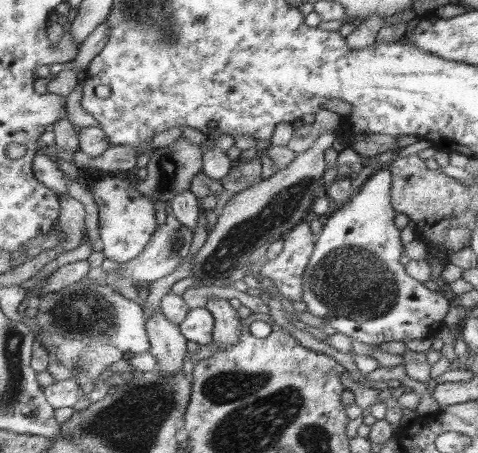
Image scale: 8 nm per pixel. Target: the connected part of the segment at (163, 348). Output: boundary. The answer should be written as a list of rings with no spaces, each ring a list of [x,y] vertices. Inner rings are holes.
[[[160,311],[144,319],[147,330],[148,350],[157,360],[156,368],[162,374],[175,374],[182,371],[184,357],[188,355],[187,338],[181,333],[178,324],[170,322]]]

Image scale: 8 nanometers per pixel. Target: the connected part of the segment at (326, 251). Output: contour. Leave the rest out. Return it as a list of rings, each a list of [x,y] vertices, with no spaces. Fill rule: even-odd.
[[[379,168],[346,204],[326,220],[322,231],[317,234],[312,256],[302,276],[302,301],[306,303],[308,312],[323,318],[337,332],[347,334],[350,339],[364,344],[380,345],[392,340],[405,343],[414,339],[434,338],[442,328],[453,300],[448,293],[430,290],[423,282],[406,274],[406,268],[399,260],[403,254],[403,245],[401,230],[394,225],[397,212],[391,203],[391,186],[392,171],[390,168]]]

